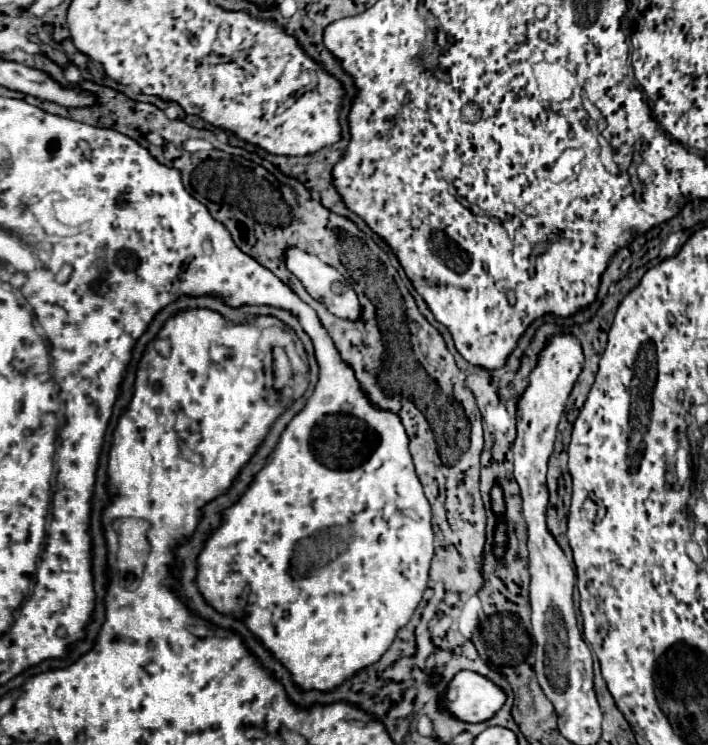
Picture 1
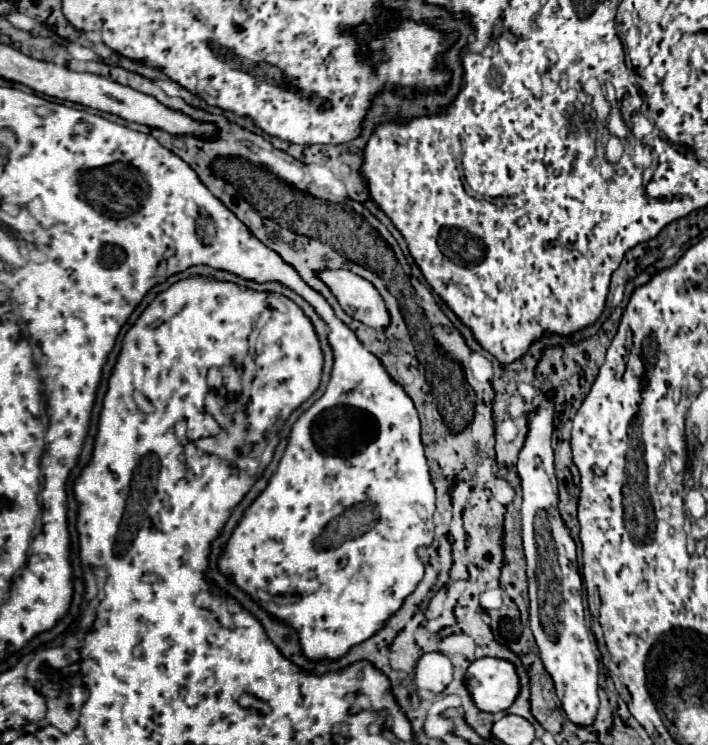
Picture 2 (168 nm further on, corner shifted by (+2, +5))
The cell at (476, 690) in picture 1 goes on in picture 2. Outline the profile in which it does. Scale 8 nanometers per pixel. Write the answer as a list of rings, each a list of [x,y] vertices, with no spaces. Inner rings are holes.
[[[498,658],[474,660],[466,670],[466,688],[480,712],[502,712],[512,706],[520,684],[510,662]]]

